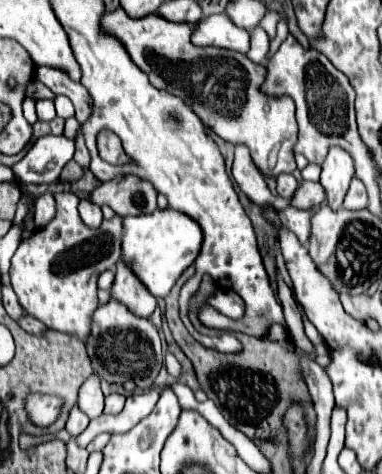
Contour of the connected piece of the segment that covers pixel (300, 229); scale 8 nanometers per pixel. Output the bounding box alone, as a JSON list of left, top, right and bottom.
[279,208,311,244]

